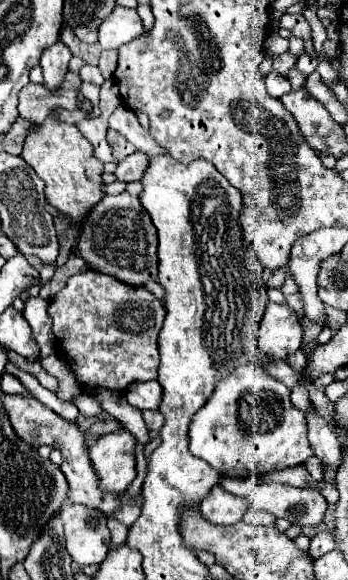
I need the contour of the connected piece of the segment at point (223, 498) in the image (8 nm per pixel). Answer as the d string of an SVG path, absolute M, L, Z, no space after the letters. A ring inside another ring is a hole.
M215 485L215 489L203 497L199 509L201 515L215 525L235 525L249 509L249 501L245 497L227 493L221 485Z

